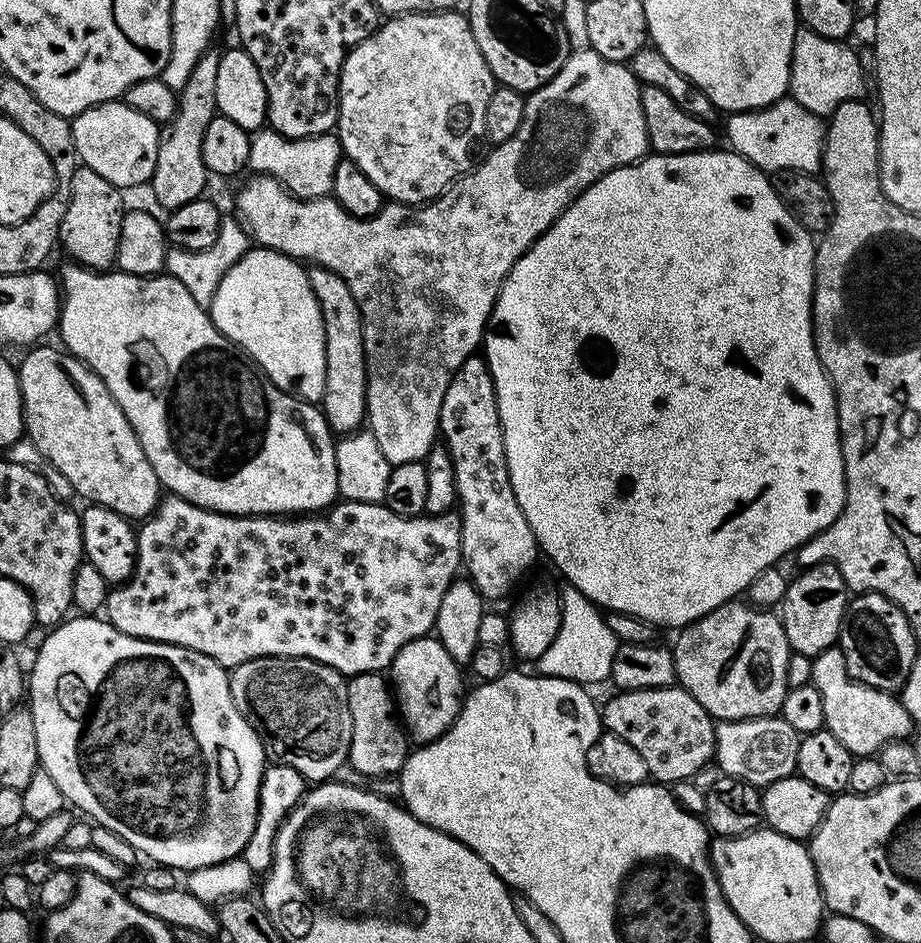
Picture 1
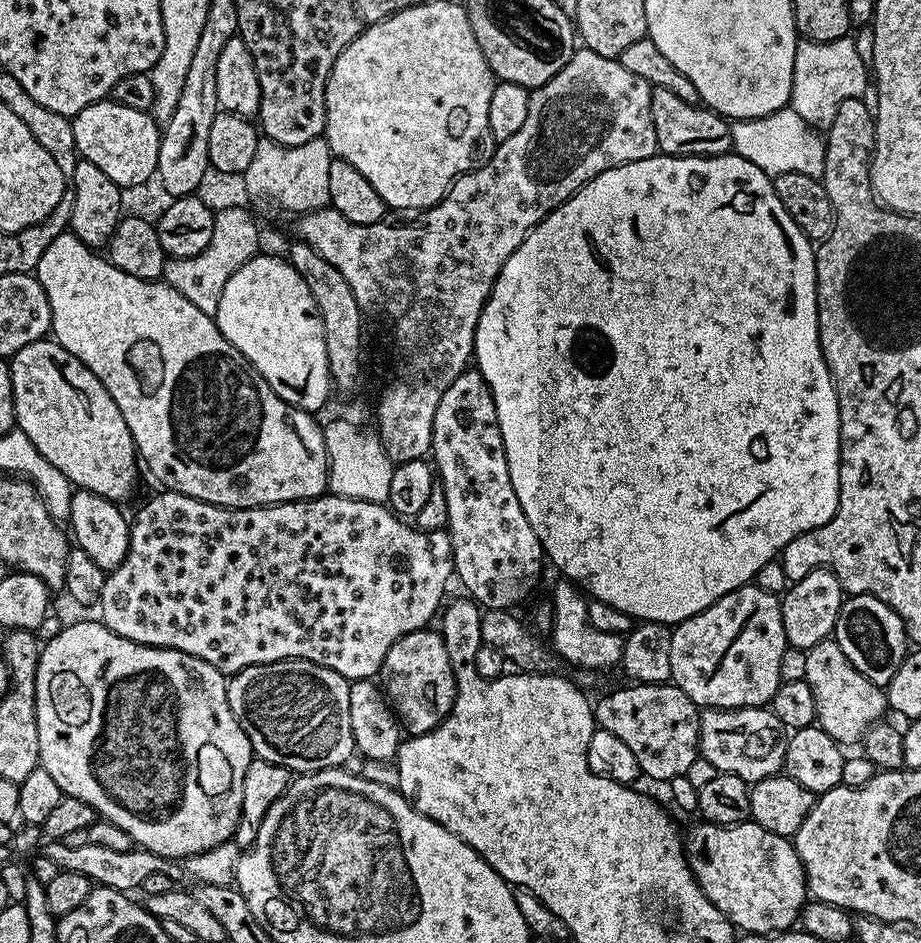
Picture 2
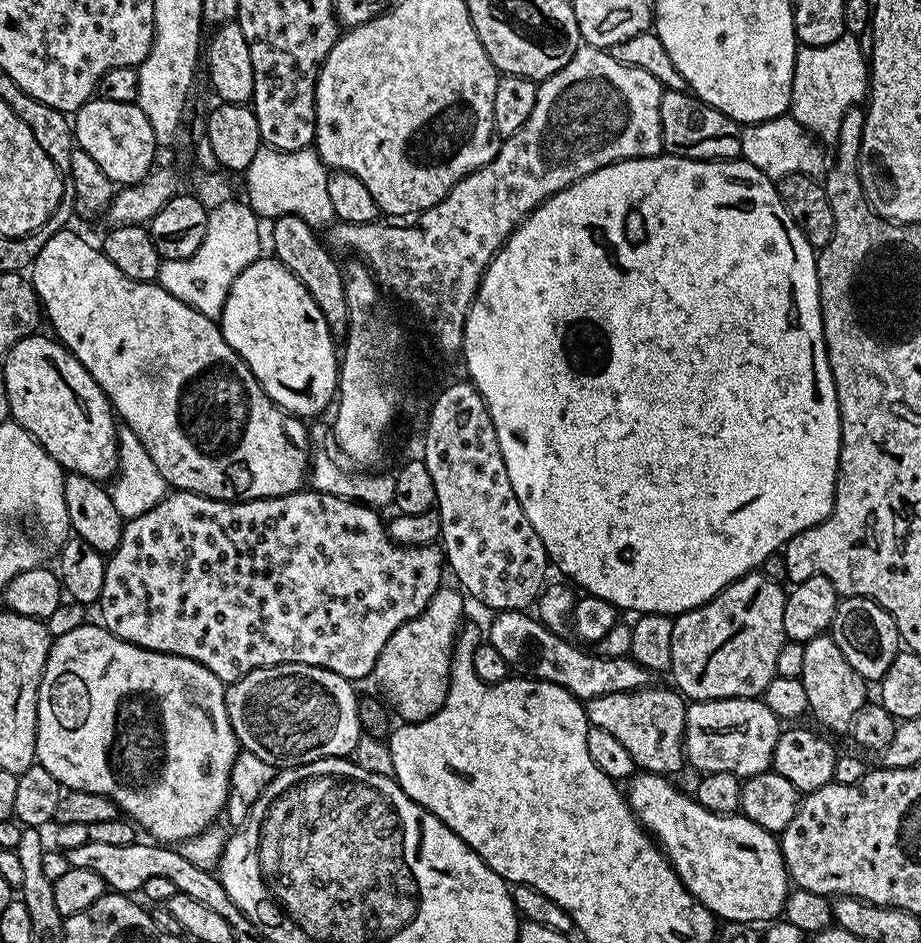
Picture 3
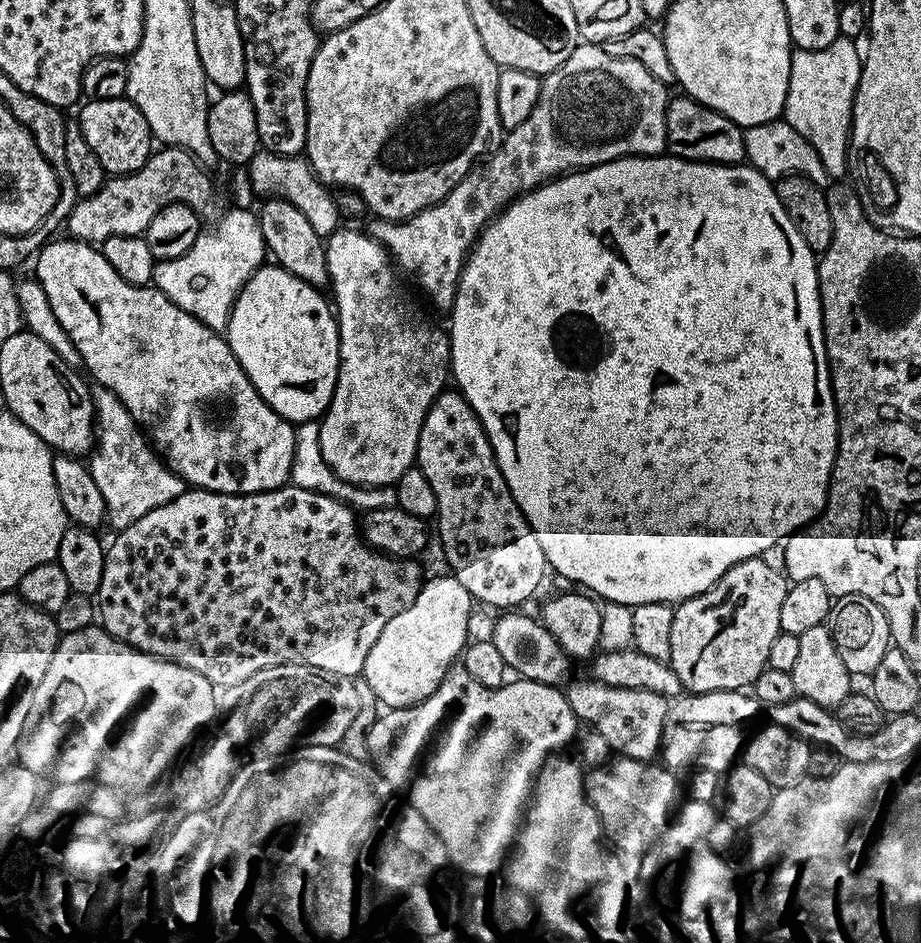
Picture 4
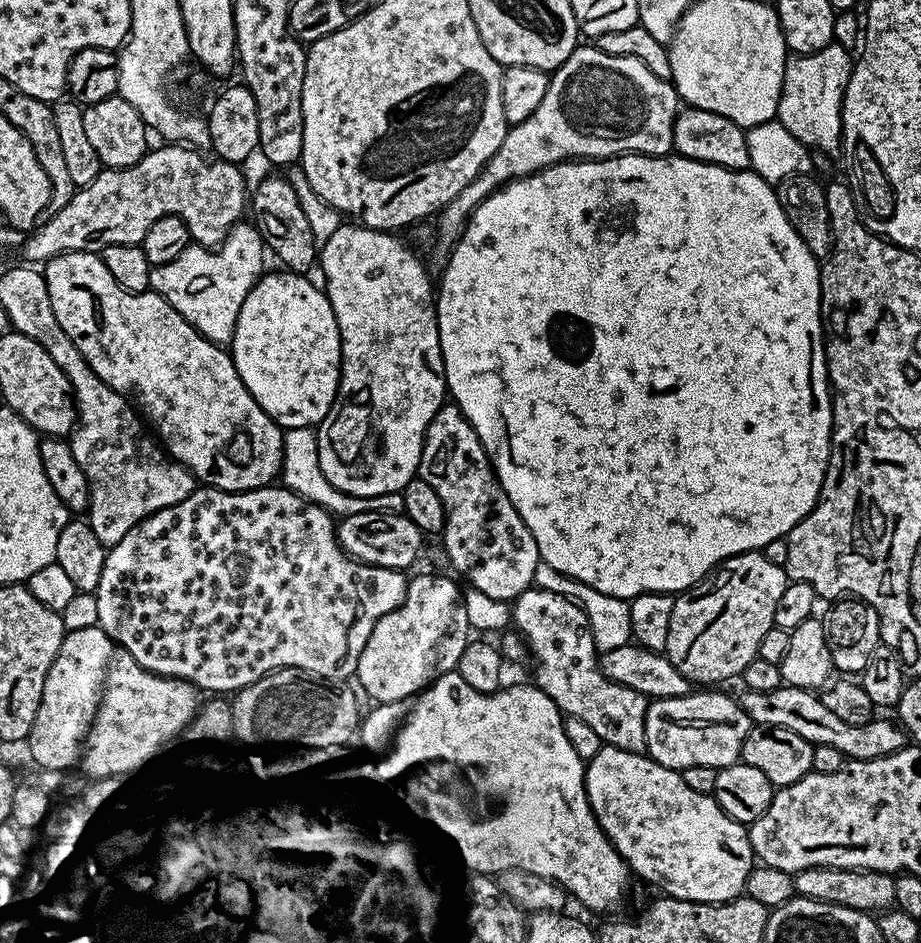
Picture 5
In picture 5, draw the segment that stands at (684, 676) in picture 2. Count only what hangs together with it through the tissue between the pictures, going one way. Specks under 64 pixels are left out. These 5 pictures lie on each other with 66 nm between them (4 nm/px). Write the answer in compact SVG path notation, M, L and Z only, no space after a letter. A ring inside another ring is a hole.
M763 551L743 552L723 560L699 584L676 596L674 614L670 614L670 634L664 647L669 662L696 686L720 686L723 680L743 677L750 662L760 655L762 640L774 626L778 598L782 598L782 590L786 590L789 582L788 573L783 567L770 562Z

